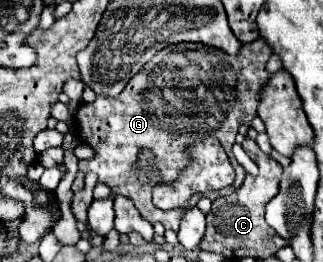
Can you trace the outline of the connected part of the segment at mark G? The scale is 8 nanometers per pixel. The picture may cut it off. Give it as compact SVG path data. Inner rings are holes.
M264 39L242 45L240 55L236 57L202 43L166 45L126 85L126 91L122 91L118 99L106 99L106 95L98 95L94 103L80 105L76 113L80 139L96 151L94 159L80 161L80 171L94 171L98 181L106 183L112 193L128 197L138 213L144 215L150 223L160 221L166 229L178 231L186 205L162 211L150 201L150 189L146 187L178 175L178 171L186 167L182 147L198 135L214 135L224 143L236 173L233 189L242 185L246 171L235 159L232 147L238 135L238 127L242 123L250 123L256 117L258 93L268 81L266 61L270 55L272 49ZM142 149L150 149L154 155L154 175L146 175L138 169L138 155Z

